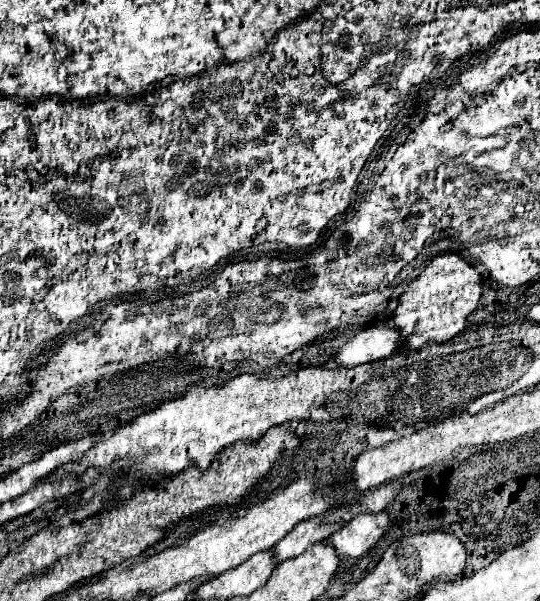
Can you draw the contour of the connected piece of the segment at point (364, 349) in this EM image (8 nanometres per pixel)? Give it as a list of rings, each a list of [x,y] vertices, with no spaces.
[[[368,327],[352,337],[340,351],[334,353],[332,363],[342,367],[356,367],[360,363],[372,363],[390,357],[400,347],[400,333],[396,329]]]

